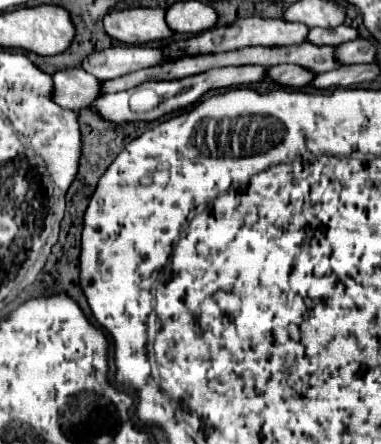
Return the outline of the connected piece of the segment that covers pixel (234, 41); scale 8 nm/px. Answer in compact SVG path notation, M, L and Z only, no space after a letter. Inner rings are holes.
M241 18L229 26L217 26L211 30L205 30L201 34L195 34L191 38L173 42L167 46L171 60L177 60L183 56L183 50L187 56L197 56L197 54L205 54L205 52L227 52L227 50L237 50L237 48L245 48L245 46L289 46L289 44L297 44L303 42L309 34L309 28L301 22L287 22L283 18Z

